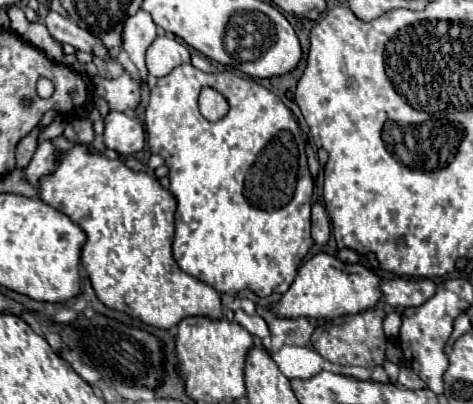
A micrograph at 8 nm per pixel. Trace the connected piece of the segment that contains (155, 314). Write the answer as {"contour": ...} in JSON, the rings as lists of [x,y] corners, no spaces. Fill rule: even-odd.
{"contour":[[[74,144],[70,150],[58,150],[56,170],[40,178],[40,200],[72,218],[84,232],[84,258],[82,266],[90,276],[92,288],[102,304],[140,318],[158,328],[174,328],[188,316],[222,318],[220,294],[202,280],[180,270],[172,258],[172,194],[148,172],[134,172],[122,160],[110,160],[96,154],[88,144]]]}

